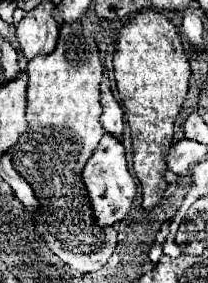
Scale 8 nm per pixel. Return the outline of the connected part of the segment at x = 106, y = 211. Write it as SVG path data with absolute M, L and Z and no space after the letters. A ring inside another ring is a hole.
M107 133L101 137L95 153L89 157L83 173L83 183L87 189L87 197L89 197L89 205L91 205L91 213L93 219L99 227L111 227L119 221L125 219L125 215L131 209L131 203L137 195L137 187L135 181L127 169L127 161L125 161L125 147L121 141L115 141L115 137L109 137Z

